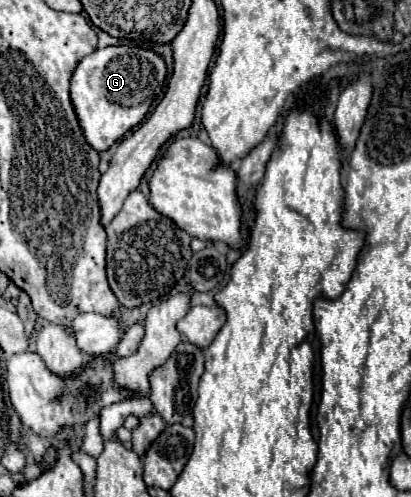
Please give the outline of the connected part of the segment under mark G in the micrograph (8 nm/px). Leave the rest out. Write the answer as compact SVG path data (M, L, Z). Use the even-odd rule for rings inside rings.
M110 45L104 49L96 49L94 53L86 55L74 75L72 75L72 103L80 121L80 127L86 135L86 141L96 149L96 151L106 151L116 139L120 139L124 133L128 133L132 127L136 127L152 107L156 95L162 91L162 83L166 83L166 61L154 53L152 49L146 47L130 47L130 45Z

